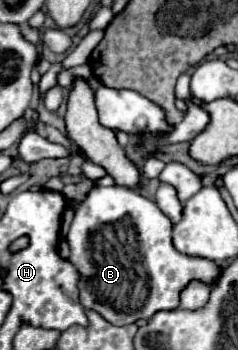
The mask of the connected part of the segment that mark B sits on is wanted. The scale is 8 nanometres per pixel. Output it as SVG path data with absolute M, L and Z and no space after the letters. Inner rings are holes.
M92 188L86 196L86 200L76 208L74 220L70 224L70 230L66 234L66 240L70 244L70 262L80 270L80 302L84 308L92 308L98 314L102 314L110 324L114 326L126 326L140 318L150 318L158 310L172 310L178 308L180 290L190 280L200 280L204 284L212 284L214 278L220 274L220 268L214 262L208 262L204 258L192 258L186 254L180 254L172 244L172 222L160 212L160 208L140 196L136 190L130 188ZM122 220L132 222L132 236L92 236L96 230L116 224Z

